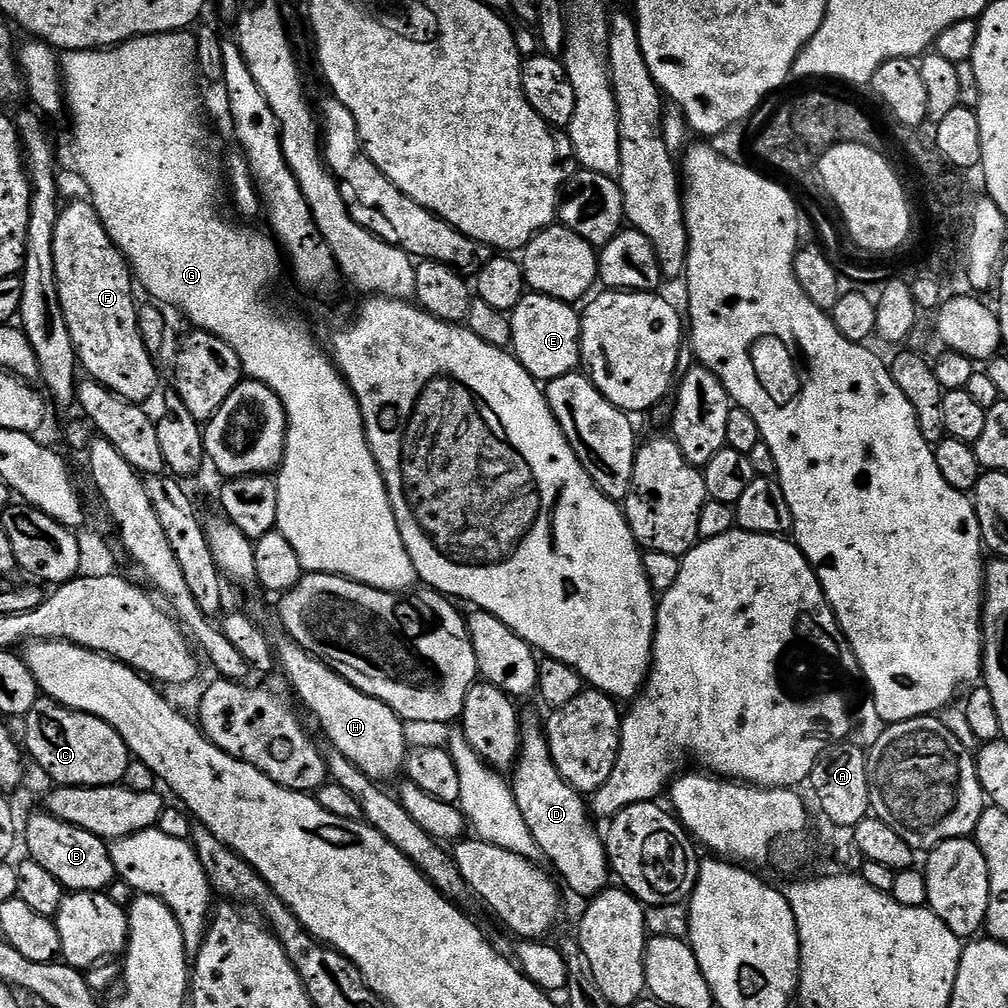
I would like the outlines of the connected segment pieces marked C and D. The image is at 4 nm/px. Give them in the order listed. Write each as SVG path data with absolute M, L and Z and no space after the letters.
M47 698L37 700L23 721L22 744L27 755L31 759L33 756L35 767L46 770L48 777L57 785L110 788L123 781L130 753L123 738L106 722L85 712L64 708Z
M536 724L523 725L520 756L516 759L512 774L510 783L518 810L522 810L522 818L526 818L530 834L534 834L534 842L542 846L545 861L556 867L555 875L568 883L570 891L585 898L597 896L609 887L610 865L605 841L592 825L594 816L585 797L573 790L562 774L558 774L558 766L554 766L554 758L550 754L548 737L541 725L540 728Z

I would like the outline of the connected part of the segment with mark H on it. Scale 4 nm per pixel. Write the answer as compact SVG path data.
M287 634L275 637L274 652L278 664L284 667L288 680L310 711L316 715L322 731L335 751L341 752L358 770L365 772L371 780L385 782L401 775L405 767L410 743L404 733L405 721L396 715L376 696L367 696L346 678L337 674L331 664L312 656L302 646L298 646Z

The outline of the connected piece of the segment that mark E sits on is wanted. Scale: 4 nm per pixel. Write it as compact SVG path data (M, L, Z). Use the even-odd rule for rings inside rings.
M540 292L525 294L518 302L518 306L512 309L510 319L512 321L512 348L520 365L538 382L547 382L554 378L562 378L562 374L570 374L581 367L580 358L580 318L581 313L575 312L573 305L566 300L543 296Z

